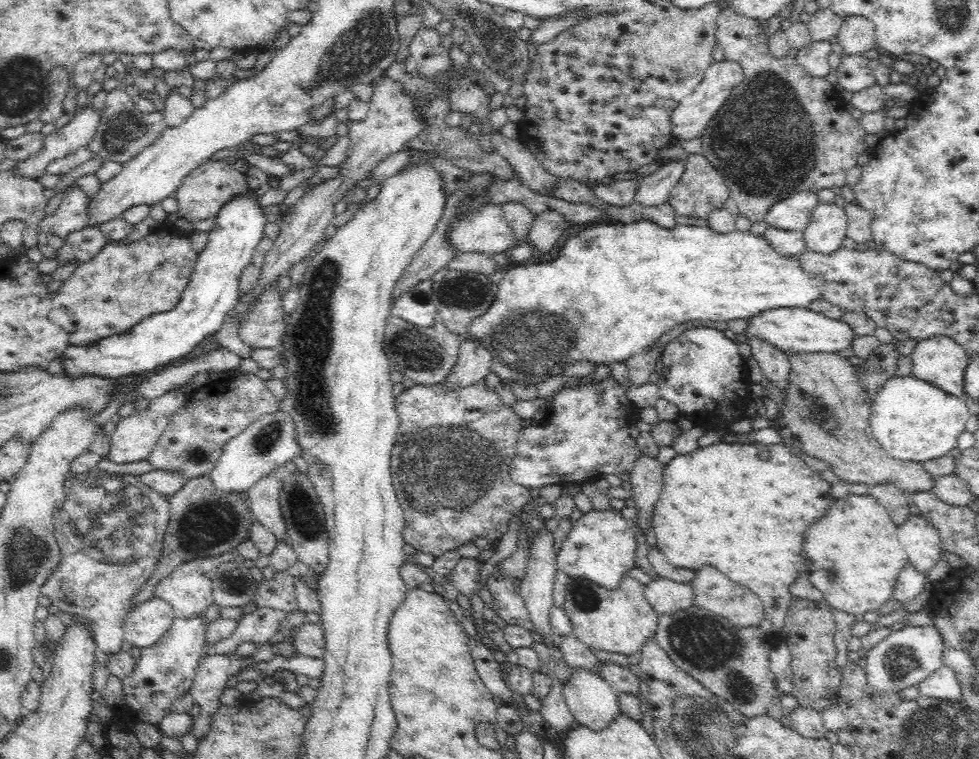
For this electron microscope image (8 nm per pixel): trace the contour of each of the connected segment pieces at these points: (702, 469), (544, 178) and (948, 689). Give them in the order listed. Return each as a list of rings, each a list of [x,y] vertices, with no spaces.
[[[716,442],[707,448],[698,448],[691,454],[678,454],[665,465],[663,470],[662,496],[660,496],[658,504],[656,504],[652,520],[654,534],[656,534],[656,547],[673,567],[682,567],[697,571],[704,564],[712,564],[714,568],[717,568],[722,574],[730,578],[730,580],[734,580],[734,583],[742,584],[742,586],[748,588],[764,604],[764,620],[762,620],[759,627],[767,633],[781,634],[785,625],[787,610],[793,602],[789,589],[797,580],[796,576],[800,573],[800,566],[802,566],[802,558],[800,558],[800,552],[802,552],[802,534],[806,532],[806,526],[810,526],[812,522],[816,522],[834,502],[830,497],[830,488],[831,485],[825,482],[823,476],[818,472],[813,472],[805,464],[801,455],[795,456],[788,446],[781,446],[781,444]]]
[[[494,128],[492,138],[492,151],[502,157],[514,171],[517,178],[526,188],[536,194],[550,195],[552,197],[557,189],[557,178],[548,173],[536,160],[536,157],[519,140],[511,140]]]
[[[944,664],[916,686],[919,694],[926,698],[937,698],[948,702],[961,701],[960,681],[956,673]]]

